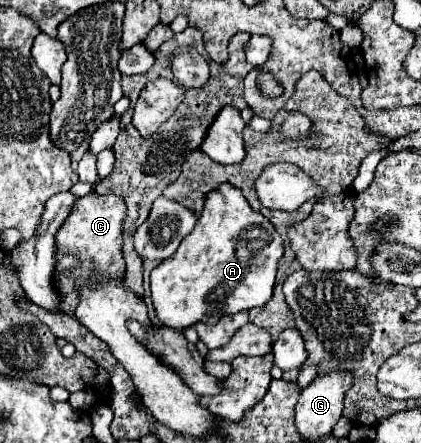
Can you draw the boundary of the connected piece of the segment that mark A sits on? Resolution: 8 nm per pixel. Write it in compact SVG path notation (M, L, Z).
M218 186L206 196L194 230L176 254L160 262L150 274L158 320L174 330L184 330L196 322L214 324L222 314L262 308L272 298L282 254L284 244L272 222L254 212L236 186Z

